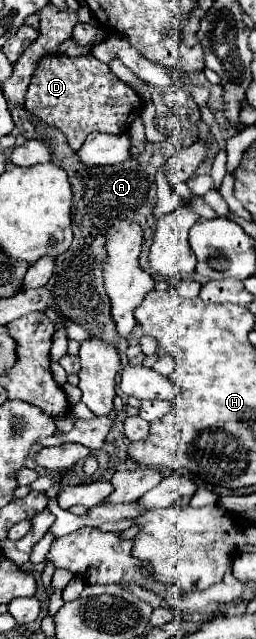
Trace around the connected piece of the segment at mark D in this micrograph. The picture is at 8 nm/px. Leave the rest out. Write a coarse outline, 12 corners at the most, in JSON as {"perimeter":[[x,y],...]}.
{"perimeter":[[93,53],[49,55],[29,113],[73,149],[127,133],[145,101]]}

